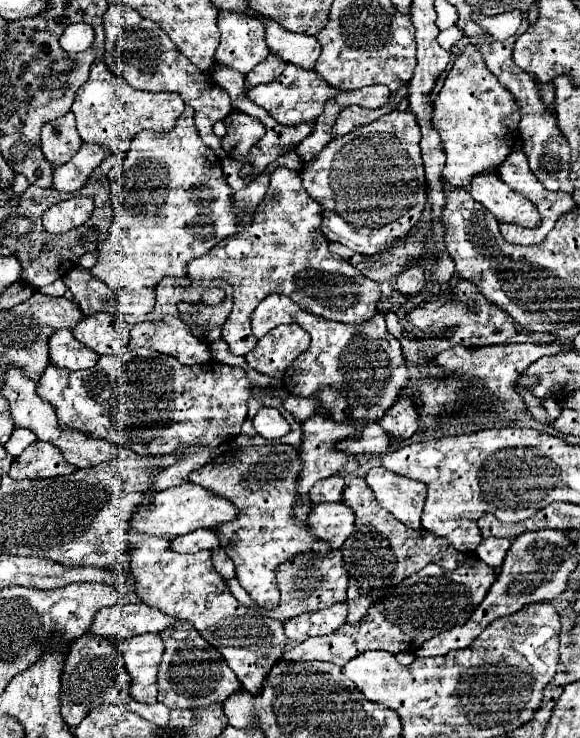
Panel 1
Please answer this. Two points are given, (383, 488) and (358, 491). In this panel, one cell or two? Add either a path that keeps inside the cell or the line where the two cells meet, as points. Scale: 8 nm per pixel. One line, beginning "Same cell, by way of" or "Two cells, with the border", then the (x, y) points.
Two cells, with the border (365, 479), (370, 489), (374, 492), (376, 501), (386, 511), (389, 511), (406, 527), (412, 529), (422, 528)

